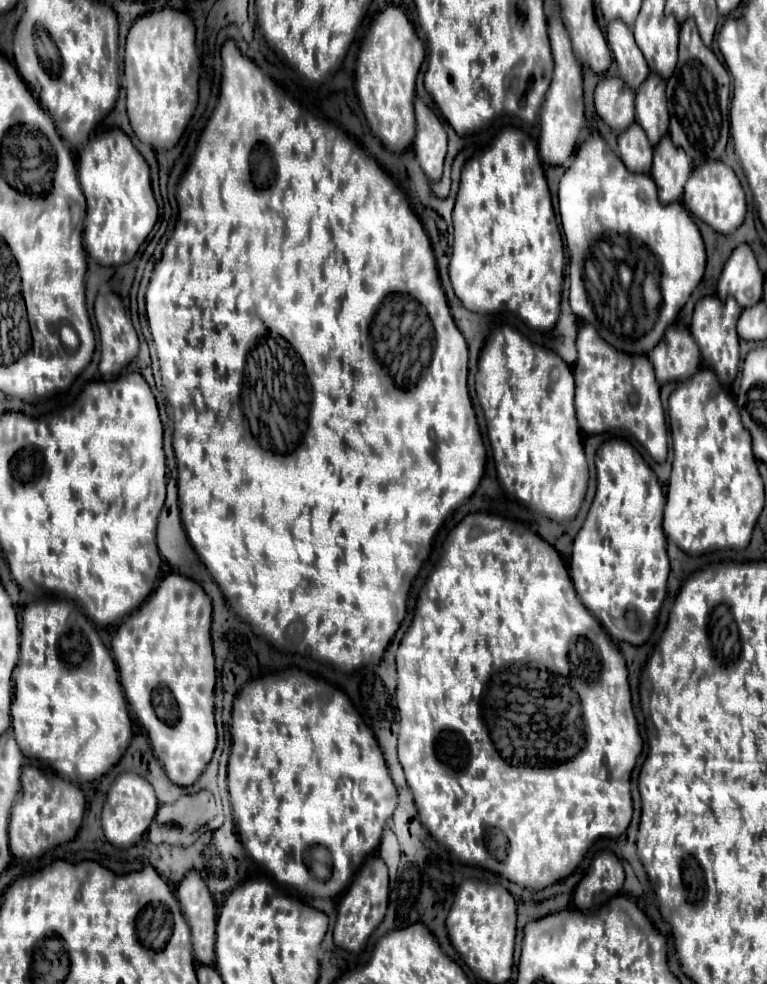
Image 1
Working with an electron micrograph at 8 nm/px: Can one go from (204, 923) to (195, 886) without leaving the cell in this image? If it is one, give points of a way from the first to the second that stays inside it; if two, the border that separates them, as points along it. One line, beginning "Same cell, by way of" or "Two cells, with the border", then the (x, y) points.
Same cell, by way of (196, 922)

